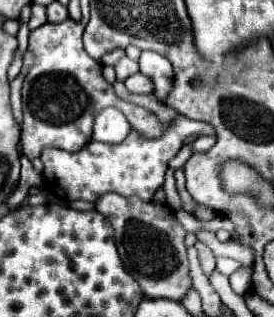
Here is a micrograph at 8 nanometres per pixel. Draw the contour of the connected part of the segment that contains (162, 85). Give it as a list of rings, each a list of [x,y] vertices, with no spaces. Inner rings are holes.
[[[143,52],[139,58],[139,70],[143,74],[147,74],[147,78],[151,78],[155,90],[153,96],[165,104],[165,98],[169,96],[169,90],[173,86],[173,66],[171,62],[157,54],[157,52]]]

